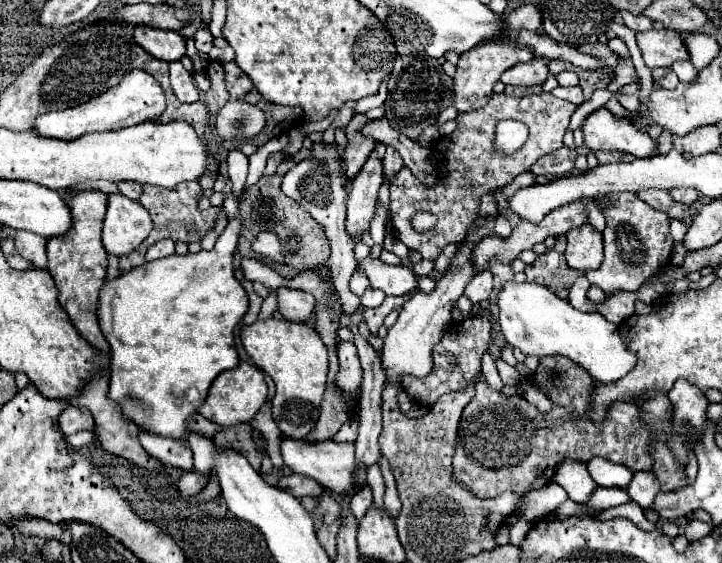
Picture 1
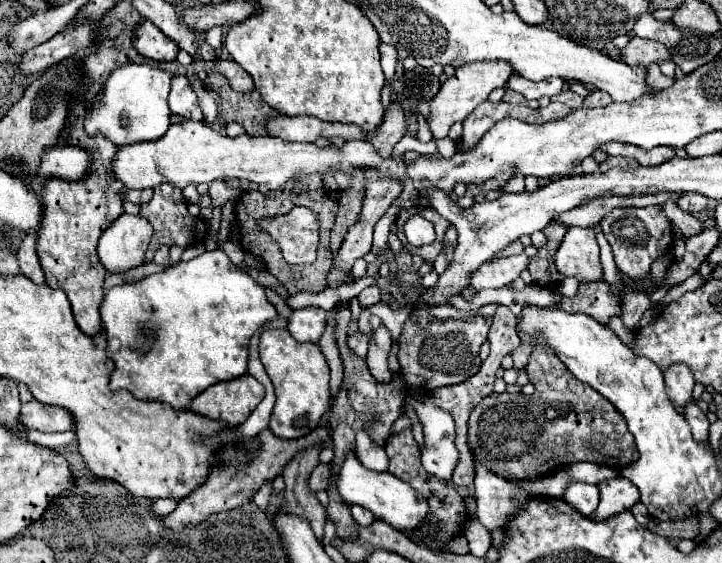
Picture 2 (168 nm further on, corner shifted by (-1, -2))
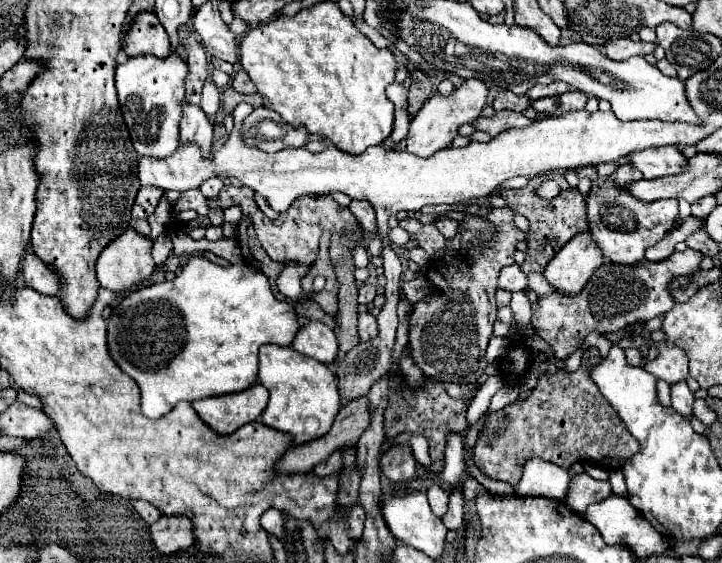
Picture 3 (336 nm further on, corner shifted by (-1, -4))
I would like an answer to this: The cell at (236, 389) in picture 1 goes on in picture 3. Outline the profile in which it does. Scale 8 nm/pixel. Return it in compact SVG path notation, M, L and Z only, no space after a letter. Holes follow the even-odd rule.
M253 385L241 393L193 401L193 409L205 425L219 435L231 435L245 423L257 421L267 407L269 393L263 385Z

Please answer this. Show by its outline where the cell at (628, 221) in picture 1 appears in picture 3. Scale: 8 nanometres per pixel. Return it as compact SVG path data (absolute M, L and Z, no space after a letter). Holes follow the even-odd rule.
M593 165L577 167L575 175L579 179L587 177L591 181L591 189L587 195L587 223L589 233L593 235L593 241L597 243L605 259L621 265L639 263L641 259L645 259L645 249L659 243L673 229L679 211L677 199L657 199L651 203L643 203L629 191L621 189L611 175L599 177Z

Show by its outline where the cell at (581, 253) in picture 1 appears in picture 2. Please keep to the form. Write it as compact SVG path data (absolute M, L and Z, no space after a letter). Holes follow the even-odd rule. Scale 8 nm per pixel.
M567 229L565 239L555 255L555 265L565 277L577 277L579 281L603 279L595 231Z

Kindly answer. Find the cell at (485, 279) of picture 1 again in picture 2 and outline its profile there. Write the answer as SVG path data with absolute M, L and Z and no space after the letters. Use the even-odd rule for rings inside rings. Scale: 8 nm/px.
M525 253L513 255L513 257L501 257L485 263L473 277L471 277L471 287L475 291L483 289L497 289L513 283L523 269L527 269L529 257Z

